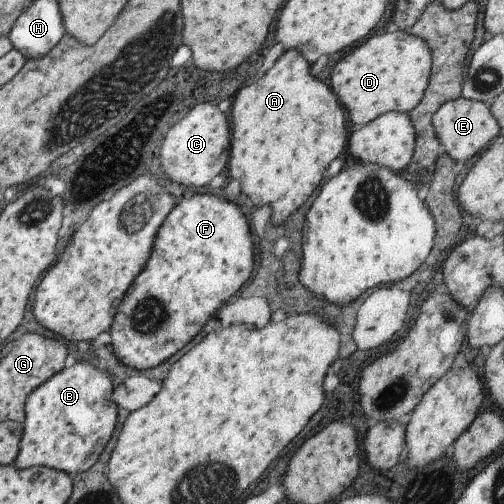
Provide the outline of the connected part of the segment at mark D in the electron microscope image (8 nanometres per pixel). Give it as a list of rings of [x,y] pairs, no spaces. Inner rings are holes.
[[[406,31],[369,36],[361,46],[333,64],[329,86],[353,124],[367,124],[385,112],[409,113],[423,97],[431,74],[431,50],[425,40]]]

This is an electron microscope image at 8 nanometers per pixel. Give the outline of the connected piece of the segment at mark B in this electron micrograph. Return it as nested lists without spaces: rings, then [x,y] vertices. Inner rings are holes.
[[[84,362],[74,363],[72,366],[55,373],[50,379],[42,382],[31,391],[25,399],[23,406],[24,421],[19,446],[12,462],[16,469],[28,469],[31,467],[47,467],[54,471],[61,471],[71,478],[79,475],[99,458],[103,446],[113,434],[115,428],[115,406],[111,402],[111,376]]]

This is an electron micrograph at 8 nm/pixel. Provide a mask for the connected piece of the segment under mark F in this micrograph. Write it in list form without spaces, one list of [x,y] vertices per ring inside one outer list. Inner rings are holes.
[[[195,194],[187,200],[179,201],[179,204],[167,214],[167,220],[163,220],[161,228],[157,230],[151,256],[143,272],[135,276],[131,288],[119,302],[119,310],[115,312],[109,330],[113,356],[123,366],[137,370],[161,364],[171,354],[181,350],[201,330],[201,326],[209,320],[209,316],[217,310],[217,306],[221,306],[225,300],[233,296],[233,292],[241,288],[241,284],[247,280],[251,272],[251,266],[253,266],[251,234],[241,212],[233,204],[217,200],[211,194]]]

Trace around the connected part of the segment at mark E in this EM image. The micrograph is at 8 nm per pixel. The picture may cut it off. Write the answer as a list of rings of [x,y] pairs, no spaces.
[[[460,95],[441,104],[441,107],[433,114],[431,124],[433,124],[441,151],[456,162],[465,163],[475,154],[479,154],[479,150],[485,148],[489,140],[499,135],[499,124],[495,122],[495,116],[491,116],[489,104],[467,100],[467,98],[461,98]]]

